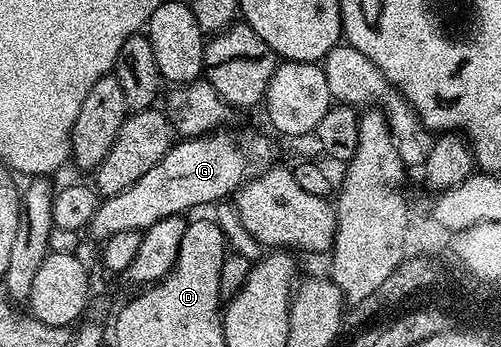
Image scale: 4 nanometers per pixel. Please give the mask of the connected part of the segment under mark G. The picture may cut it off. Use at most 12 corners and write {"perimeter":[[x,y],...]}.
{"perimeter":[[260,131],[173,142],[88,222],[103,241],[219,204],[273,166]]}

